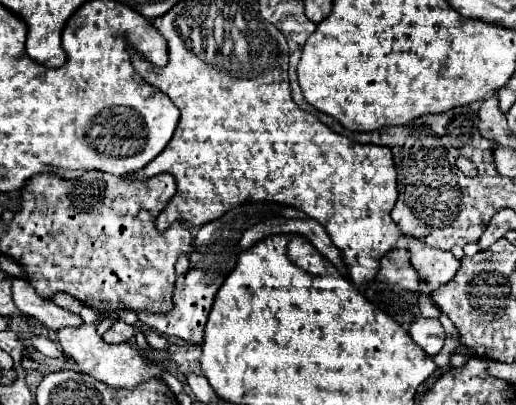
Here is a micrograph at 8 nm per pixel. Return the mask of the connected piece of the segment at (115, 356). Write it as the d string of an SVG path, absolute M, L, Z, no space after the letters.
M99 315L93 324L81 324L77 328L63 328L57 331L57 342L63 352L73 358L79 366L79 372L93 376L99 382L105 382L115 388L131 388L135 384L141 384L143 380L159 378L159 374L165 370L157 362L147 362L143 354L139 354L131 344L121 344L121 346L111 346L103 342L103 338L97 334L97 325L104 319Z

